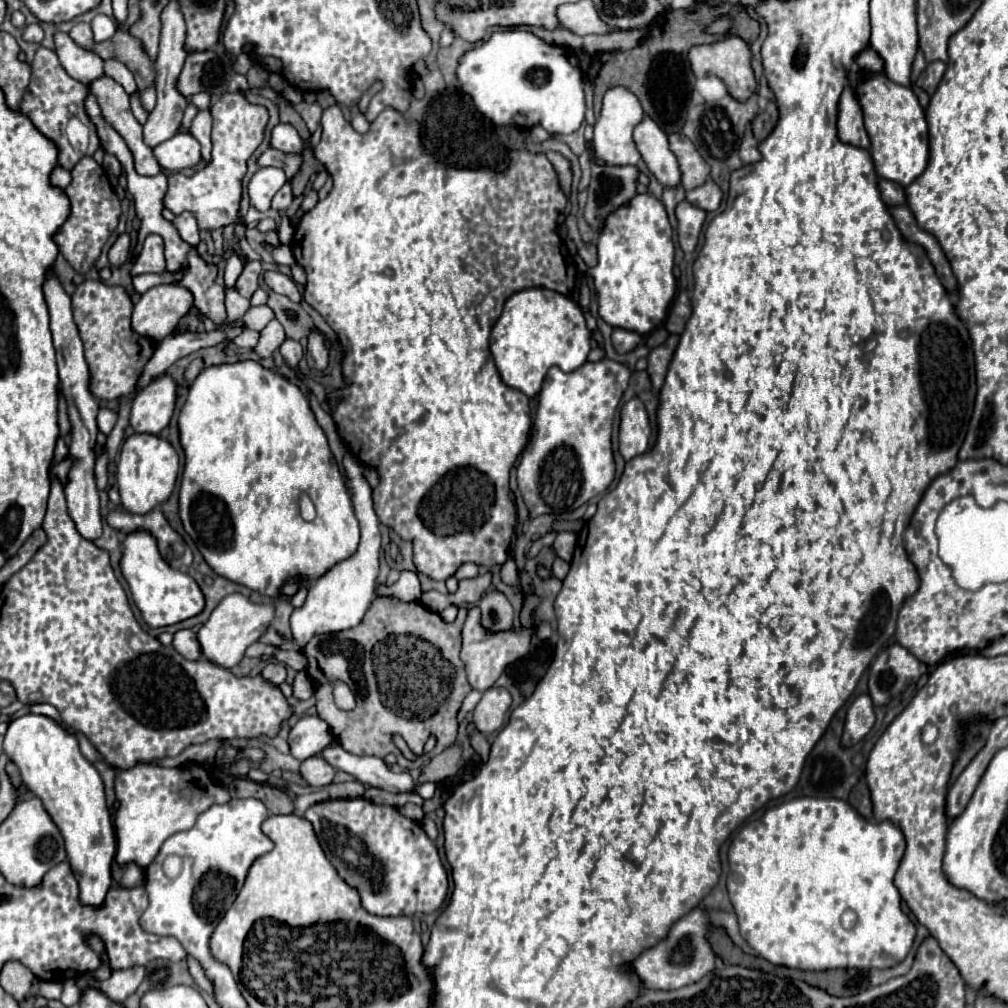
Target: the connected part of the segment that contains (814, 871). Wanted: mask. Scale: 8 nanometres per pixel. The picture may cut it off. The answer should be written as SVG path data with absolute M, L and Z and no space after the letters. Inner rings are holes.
M797 797L791 799L787 803L781 803L777 807L767 809L759 819L747 823L737 837L733 839L729 853L727 853L727 861L729 861L729 875L727 875L727 893L729 899L733 903L733 907L737 905L737 921L739 921L739 929L741 929L741 937L749 943L751 949L755 949L763 959L767 959L773 965L785 965L785 967L793 967L793 969L805 969L805 971L827 971L827 969L889 969L899 965L907 953L913 947L917 929L913 925L913 921L901 911L901 895L897 891L897 887L893 885L893 877L895 871L899 867L899 861L903 857L905 851L905 839L899 827L895 827L889 821L867 821L865 817L861 817L847 801L843 799L835 799L835 797ZM845 911L855 911L857 921L851 929L845 929L841 925L841 915Z

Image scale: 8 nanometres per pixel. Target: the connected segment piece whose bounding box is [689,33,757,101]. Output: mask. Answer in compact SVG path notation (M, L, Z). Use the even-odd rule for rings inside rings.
M727 35L725 39L711 43L711 45L695 45L689 51L689 63L691 69L697 77L707 77L707 75L717 75L719 79L725 81L729 95L735 97L737 101L745 101L755 93L755 77L753 77L753 69L751 69L751 49L749 43L737 35Z

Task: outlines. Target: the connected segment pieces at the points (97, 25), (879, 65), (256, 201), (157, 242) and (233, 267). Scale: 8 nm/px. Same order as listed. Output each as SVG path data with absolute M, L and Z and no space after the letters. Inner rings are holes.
M95 15L91 21L91 29L93 29L93 41L95 43L101 43L115 33L115 25L107 15Z
M865 49L857 59L857 67L859 67L859 71L871 73L871 75L883 73L883 59L873 49Z
M277 167L259 169L249 183L251 205L259 211L267 211L271 207L273 195L285 185L285 173Z
M149 235L139 251L139 257L131 269L131 275L143 273L163 273L165 271L165 255L163 255L163 239L159 235Z
M231 249L231 255L227 257L227 267L225 267L225 287L227 289L235 287L235 279L241 275L241 271L243 271L243 263L241 263L237 251Z

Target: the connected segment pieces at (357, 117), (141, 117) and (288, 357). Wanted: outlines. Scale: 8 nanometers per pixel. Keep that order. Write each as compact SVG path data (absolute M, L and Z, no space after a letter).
M353 103L353 105L349 107L349 111L351 111L351 125L353 125L353 129L359 131L359 133L367 133L367 131L369 131L369 121L367 121L365 115L359 111L357 103Z
M135 93L135 95L131 95L130 106L134 117L137 119L137 121L140 124L144 125L145 122L147 121L148 113L141 105L141 101L139 101L139 93Z
M285 339L283 345L281 345L281 355L285 359L285 363L295 369L298 366L299 359L303 357L303 347L299 341L293 341L293 339Z

